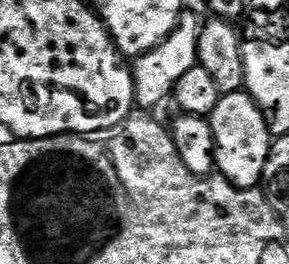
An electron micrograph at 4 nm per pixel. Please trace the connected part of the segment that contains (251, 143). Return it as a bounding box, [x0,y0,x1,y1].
[209,90,273,191]

